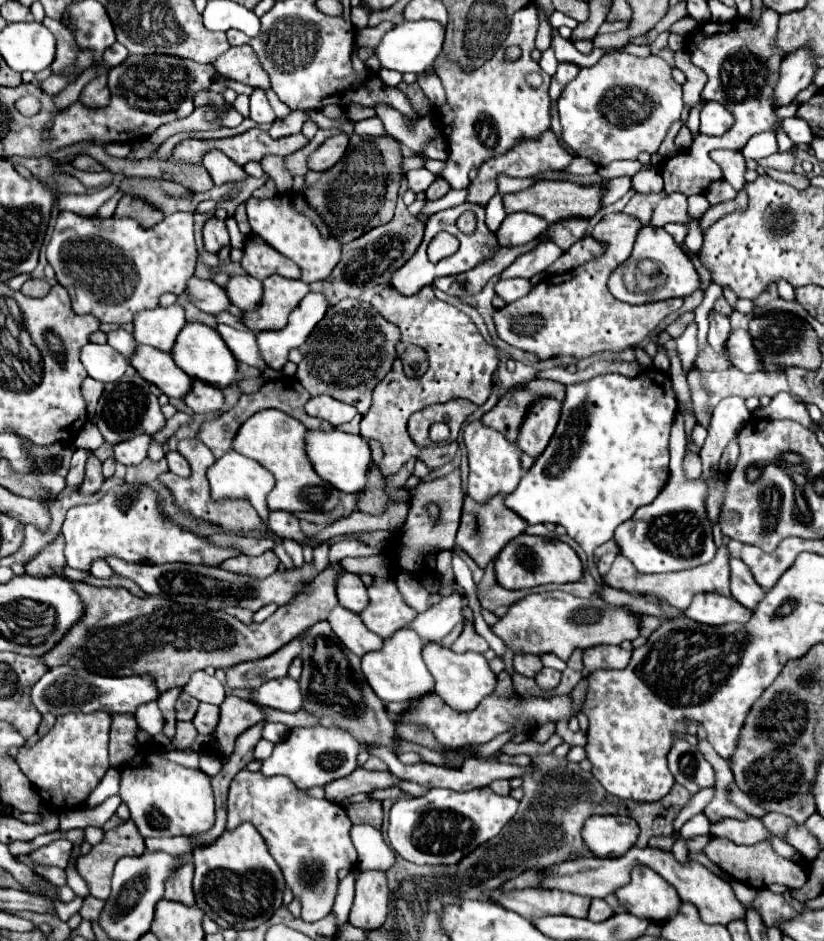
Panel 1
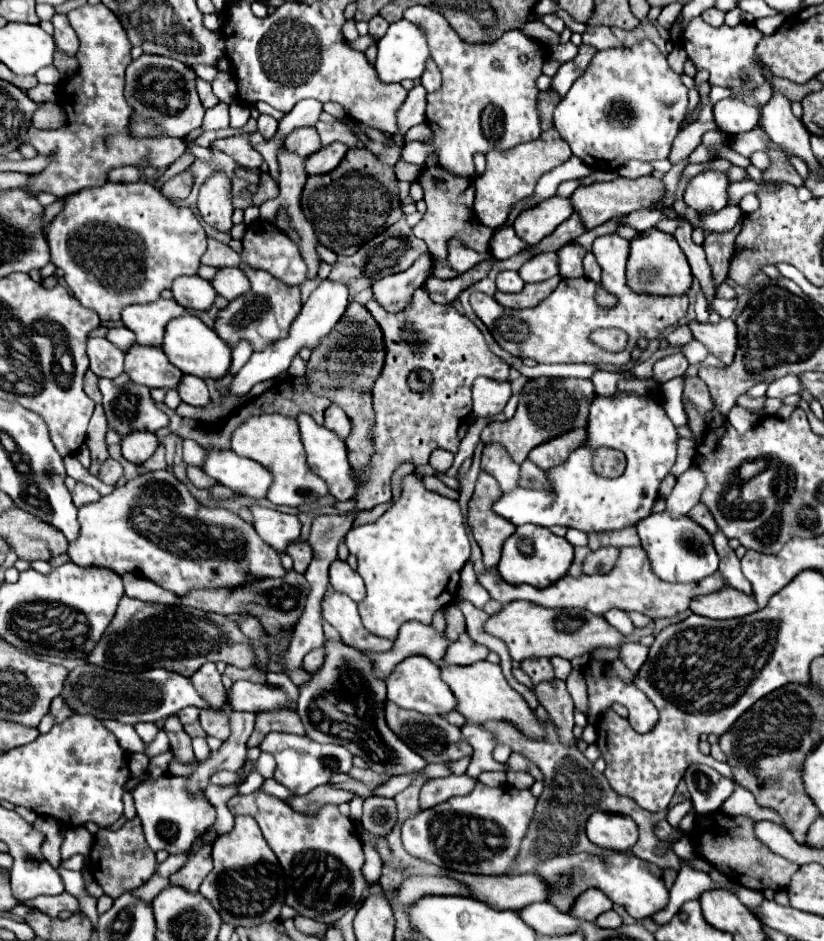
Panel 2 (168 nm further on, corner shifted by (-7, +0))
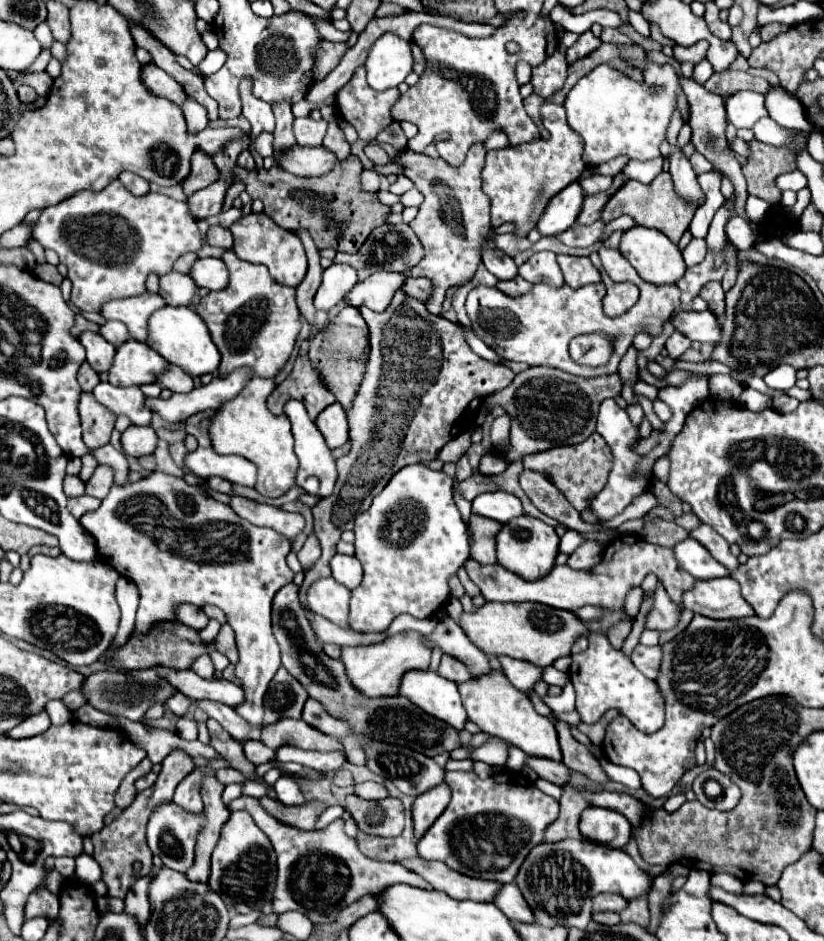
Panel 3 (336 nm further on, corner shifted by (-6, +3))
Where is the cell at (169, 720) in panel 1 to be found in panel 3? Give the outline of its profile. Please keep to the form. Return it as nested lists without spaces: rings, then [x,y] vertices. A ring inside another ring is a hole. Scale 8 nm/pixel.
[[[173,751],[169,757],[165,757],[163,761],[163,769],[159,773],[159,779],[153,787],[145,789],[139,793],[139,797],[133,801],[131,807],[123,809],[123,813],[113,819],[113,823],[105,825],[101,831],[93,833],[91,835],[91,843],[95,845],[95,861],[101,865],[103,869],[103,881],[107,883],[109,887],[109,897],[119,897],[119,899],[125,899],[127,891],[131,889],[131,885],[135,883],[135,871],[133,871],[133,865],[135,863],[141,863],[141,871],[139,875],[147,875],[151,873],[151,851],[147,847],[147,839],[145,839],[145,827],[147,827],[147,821],[151,817],[151,813],[167,803],[167,801],[173,801],[173,793],[175,793],[175,787],[179,785],[179,781],[183,781],[183,777],[187,777],[187,773],[193,771],[193,763],[191,763],[191,757],[183,751]]]

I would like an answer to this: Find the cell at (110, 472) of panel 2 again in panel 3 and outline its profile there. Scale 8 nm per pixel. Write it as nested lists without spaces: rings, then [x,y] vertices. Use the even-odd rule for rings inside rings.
[[[99,465],[93,473],[93,477],[89,479],[89,483],[85,485],[85,495],[103,499],[111,487],[113,487],[113,471],[105,465]]]

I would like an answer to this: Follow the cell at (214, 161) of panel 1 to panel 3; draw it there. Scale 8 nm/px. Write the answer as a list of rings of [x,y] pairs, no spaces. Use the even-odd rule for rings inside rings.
[[[191,97],[185,99],[185,103],[181,105],[181,109],[183,109],[183,113],[185,113],[189,133],[197,133],[208,126],[209,119],[205,107],[199,105],[197,101],[193,101]]]

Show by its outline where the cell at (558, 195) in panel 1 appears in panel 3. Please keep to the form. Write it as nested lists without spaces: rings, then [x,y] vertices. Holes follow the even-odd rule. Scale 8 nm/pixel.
[[[663,171],[655,177],[655,181],[651,185],[643,185],[639,181],[627,181],[611,197],[611,201],[607,201],[607,205],[603,209],[603,221],[609,223],[621,215],[631,215],[637,225],[657,229],[657,231],[665,233],[677,245],[679,239],[683,237],[683,233],[687,231],[697,207],[699,205],[687,205],[687,201],[679,201],[679,197],[675,197],[675,187],[671,185],[671,175]]]

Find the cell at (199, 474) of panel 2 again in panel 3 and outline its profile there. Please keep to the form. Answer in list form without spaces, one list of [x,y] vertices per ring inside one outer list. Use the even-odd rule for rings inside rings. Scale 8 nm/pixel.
[[[211,477],[211,479],[207,479],[207,483],[215,489],[215,491],[219,491],[219,493],[225,493],[225,495],[235,495],[235,491],[233,491],[233,485],[229,483],[229,481],[225,481],[225,479],[219,479],[219,477]]]

